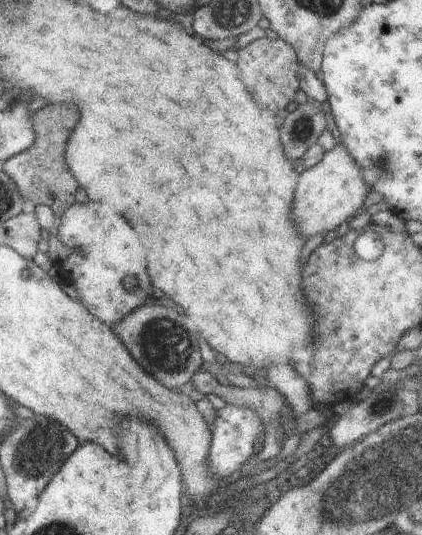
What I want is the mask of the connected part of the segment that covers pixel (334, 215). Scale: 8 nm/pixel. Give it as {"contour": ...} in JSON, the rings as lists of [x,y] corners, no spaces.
{"contour":[[[345,144],[336,145],[331,151],[325,152],[317,165],[307,168],[298,175],[296,191],[294,193],[292,205],[292,219],[296,227],[300,230],[300,235],[305,240],[315,237],[319,233],[326,234],[333,231],[345,220],[350,220],[355,216],[355,211],[361,208],[370,188],[364,182],[359,166],[355,163],[352,155],[349,155]]]}

